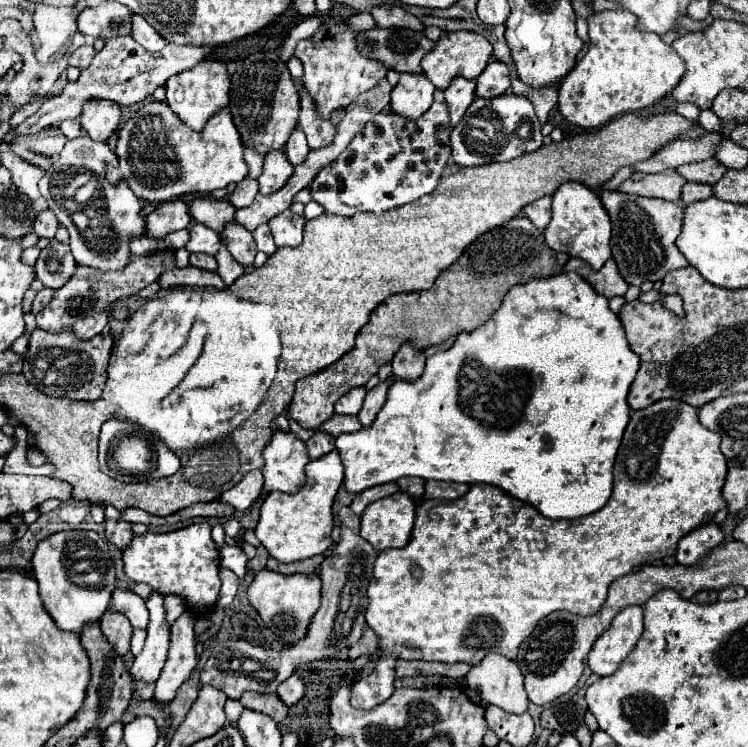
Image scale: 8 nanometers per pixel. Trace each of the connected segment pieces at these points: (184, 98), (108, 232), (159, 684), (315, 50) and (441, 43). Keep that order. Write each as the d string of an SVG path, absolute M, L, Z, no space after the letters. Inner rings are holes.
M202 61L192 69L186 69L178 75L172 75L166 81L166 101L170 103L172 111L180 115L194 131L200 131L204 123L222 107L229 103L230 75L226 71L224 61Z
M82 135L82 137L66 141L62 153L54 159L50 169L40 179L40 193L48 201L48 209L54 211L58 221L70 233L70 249L72 249L76 263L88 265L88 267L94 267L94 269L102 269L102 271L122 269L128 263L128 257L130 257L128 239L132 235L144 235L144 219L138 215L140 209L144 207L144 201L138 199L130 191L130 187L126 185L126 179L122 179L114 185L108 183L108 179L104 177L104 165L106 163L118 167L118 157L110 149L110 145L106 141L92 141L90 137Z
M184 611L172 625L172 643L168 659L156 681L156 701L172 701L180 685L190 677L192 669L198 663L198 655L194 649L194 623L194 615L190 611Z
M324 19L322 27L310 37L298 43L296 57L304 63L304 75L300 77L310 95L314 97L320 113L330 117L330 113L338 107L348 107L360 93L374 87L382 77L386 77L386 67L372 59L366 59L356 49L356 33L344 31L342 21Z
M450 31L444 33L434 43L434 49L422 57L422 69L426 77L436 85L436 89L446 89L456 75L462 75L466 79L478 77L490 59L492 59L492 47L490 43L486 43L484 35L478 35L474 31Z

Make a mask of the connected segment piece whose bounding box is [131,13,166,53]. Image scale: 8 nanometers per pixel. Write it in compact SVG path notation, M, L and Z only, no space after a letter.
M132 13L132 37L134 41L138 41L144 49L148 51L160 51L166 41L162 39L162 35L158 35L158 31L154 31L154 27L150 27L150 23L146 23L146 19L142 15Z

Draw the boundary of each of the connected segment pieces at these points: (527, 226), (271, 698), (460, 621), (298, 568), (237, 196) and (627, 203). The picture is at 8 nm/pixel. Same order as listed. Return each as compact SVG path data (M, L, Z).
M514 217L506 225L480 235L464 251L464 255L450 265L450 269L438 275L432 289L418 293L396 293L388 297L372 311L370 321L360 329L356 345L350 353L340 357L330 367L298 379L296 393L290 403L290 417L296 419L304 429L318 429L334 415L334 403L344 393L348 393L352 387L366 385L368 379L378 373L382 363L392 361L402 341L412 339L420 349L426 349L458 335L460 331L472 331L494 315L510 287L526 283L532 277L558 275L562 273L566 261L568 255L552 251L544 241L542 231L536 229L526 217Z
M246 691L242 697L240 697L240 703L248 709L254 709L254 711L262 711L266 715L270 715L274 721L282 723L284 717L288 715L288 707L282 699L278 699L278 695L268 695L268 693L254 693L254 691Z
M660 399L642 411L632 411L630 423L624 431L622 445L624 445L624 449L620 447L620 451L616 455L614 477L618 477L618 479L614 481L614 491L612 491L610 501L602 509L598 509L596 513L590 513L582 519L574 519L574 521L546 519L534 507L524 505L518 499L510 499L510 495L506 495L502 489L490 487L487 484L473 485L462 499L458 499L454 503L436 503L430 499L422 501L416 509L416 523L414 523L410 543L402 549L382 551L374 563L374 577L372 577L370 587L368 587L366 623L368 623L368 627L372 627L378 633L380 661L376 663L376 669L372 675L374 679L362 679L352 687L350 703L358 709L374 709L376 705L384 703L394 693L394 661L396 659L424 659L424 661L444 661L444 663L466 661L472 665L480 663L488 653L500 653L508 659L516 659L520 643L534 631L534 625L542 617L546 617L552 611L562 611L562 609L576 613L576 615L594 615L602 607L602 603L606 601L606 591L614 579L628 575L640 563L650 563L650 561L674 555L678 549L678 541L684 535L688 535L690 531L694 531L706 523L712 523L714 515L726 507L726 503L722 499L722 487L724 487L728 467L726 467L726 457L720 451L720 435L706 429L700 423L696 407L692 407L684 401L678 401L678 399Z
M316 555L316 557L304 559L304 561L296 561L296 563L280 563L274 557L268 557L266 567L276 573L286 573L286 575L288 573L316 573L322 561L324 561L324 555Z
M246 177L246 179L242 179L242 183L236 183L236 189L234 189L232 197L230 197L230 203L234 207L238 207L238 209L246 207L246 205L250 205L254 201L256 193L258 193L258 181Z
M600 189L600 201L612 221L612 257L628 285L642 285L644 281L656 283L662 281L668 271L688 265L686 257L676 247L676 237L682 227L680 203L630 195L618 189Z

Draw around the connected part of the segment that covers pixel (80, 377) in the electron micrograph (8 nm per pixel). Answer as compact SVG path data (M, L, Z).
M40 327L30 335L28 351L24 353L22 375L36 385L42 393L52 397L66 397L72 401L96 401L106 383L106 367L112 351L112 337L94 337L92 341L80 341L62 331L62 335L48 333Z

